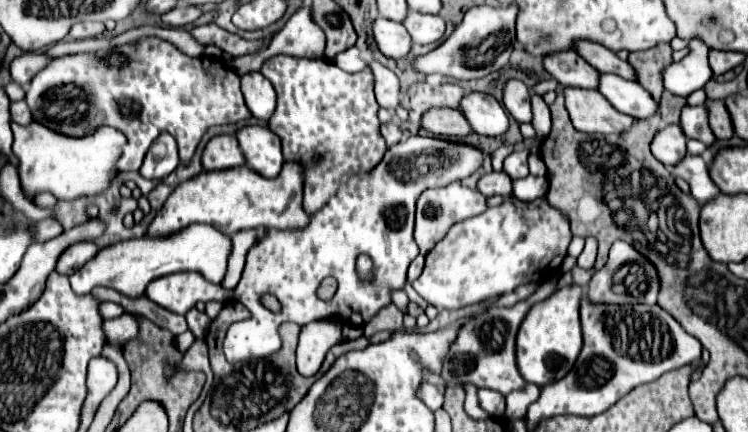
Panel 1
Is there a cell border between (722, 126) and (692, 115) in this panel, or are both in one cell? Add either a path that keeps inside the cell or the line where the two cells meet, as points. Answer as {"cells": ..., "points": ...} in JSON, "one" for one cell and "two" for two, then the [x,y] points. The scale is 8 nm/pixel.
{"cells":"two","points":[[706,103],[709,113],[709,122],[711,125],[711,130],[713,131],[713,134],[716,136],[716,139]]}

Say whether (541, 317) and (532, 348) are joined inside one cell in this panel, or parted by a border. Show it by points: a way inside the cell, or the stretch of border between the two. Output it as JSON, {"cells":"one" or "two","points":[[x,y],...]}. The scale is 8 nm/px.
{"cells":"one","points":[[535,333]]}

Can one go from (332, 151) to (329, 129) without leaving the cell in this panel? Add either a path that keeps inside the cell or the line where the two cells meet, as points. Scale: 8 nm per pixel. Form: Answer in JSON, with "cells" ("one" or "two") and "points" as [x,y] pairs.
{"cells":"one","points":[[334,140]]}

